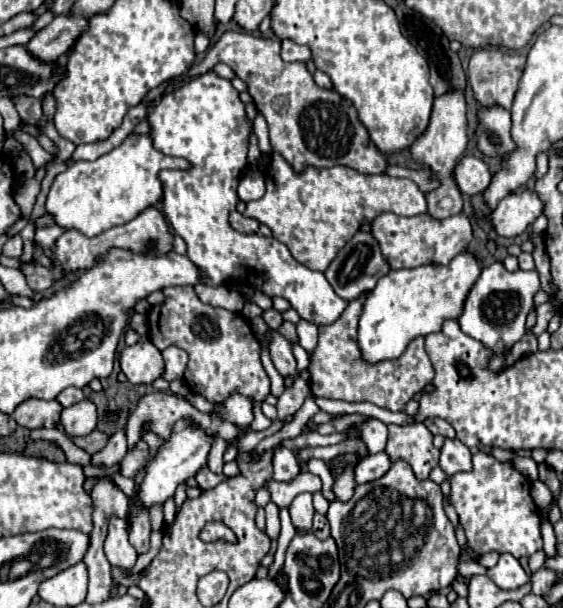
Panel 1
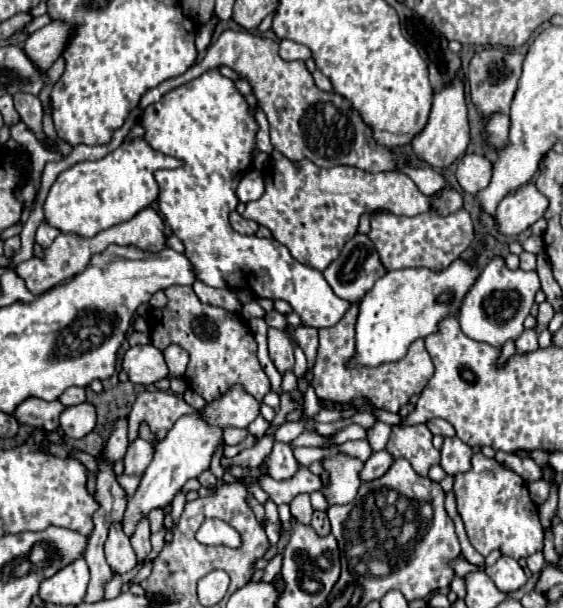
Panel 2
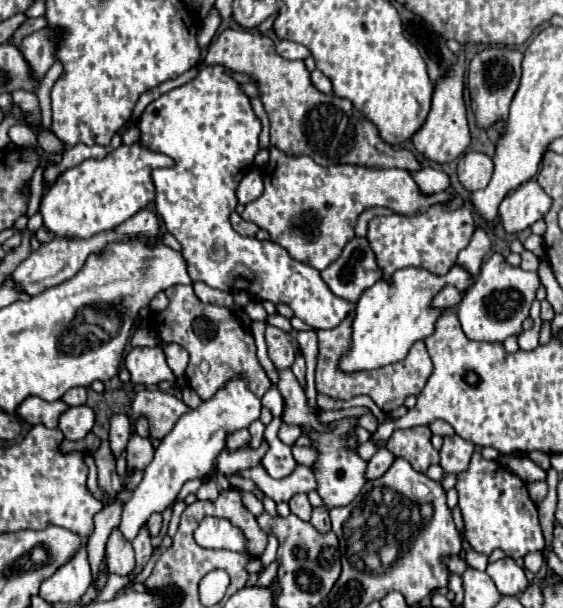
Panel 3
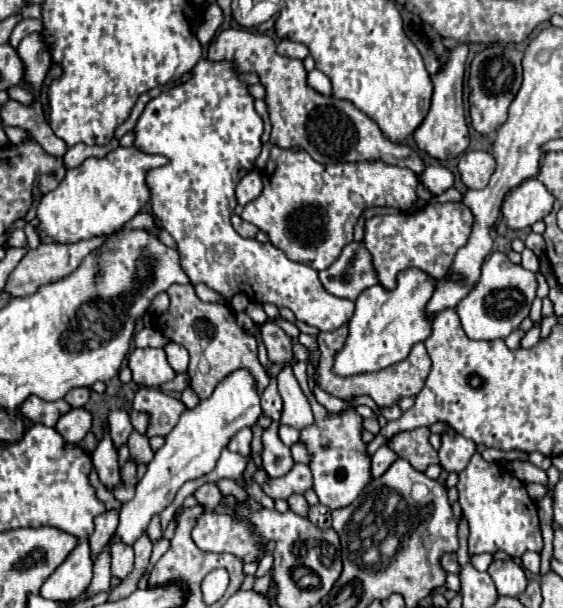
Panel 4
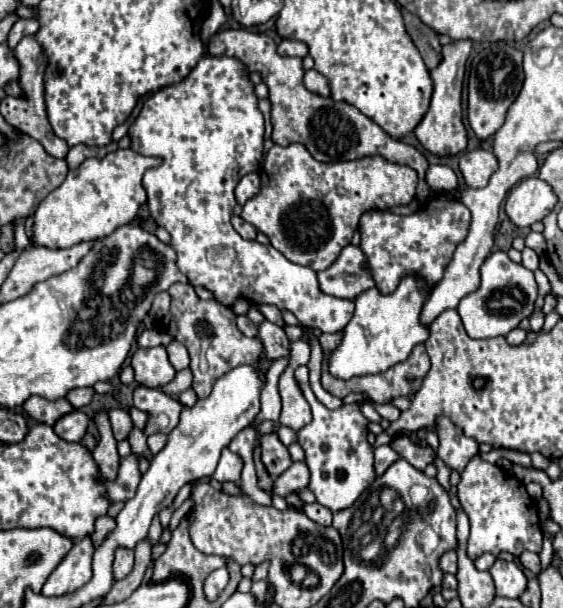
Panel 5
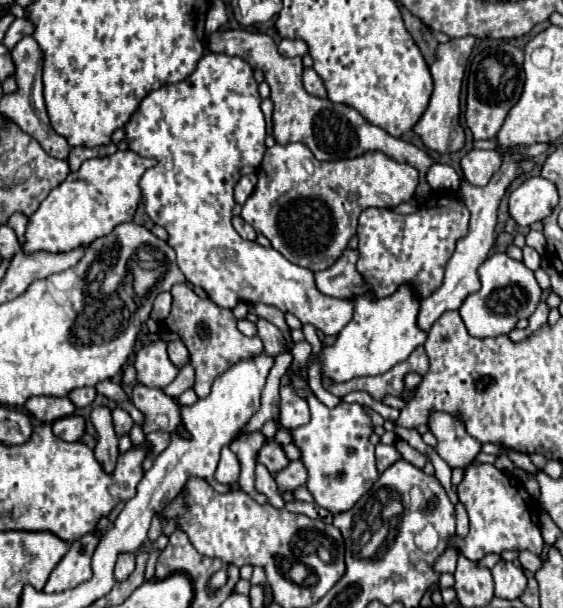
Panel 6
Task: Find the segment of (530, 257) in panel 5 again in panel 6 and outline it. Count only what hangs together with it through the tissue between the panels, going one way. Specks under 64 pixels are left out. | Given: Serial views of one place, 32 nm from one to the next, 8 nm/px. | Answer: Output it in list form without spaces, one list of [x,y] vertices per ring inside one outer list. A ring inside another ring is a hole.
[[[524,246],[524,258],[522,258],[522,262],[530,268],[530,270],[538,270],[538,266],[540,266],[540,254],[534,250],[534,248],[530,248],[530,246]]]

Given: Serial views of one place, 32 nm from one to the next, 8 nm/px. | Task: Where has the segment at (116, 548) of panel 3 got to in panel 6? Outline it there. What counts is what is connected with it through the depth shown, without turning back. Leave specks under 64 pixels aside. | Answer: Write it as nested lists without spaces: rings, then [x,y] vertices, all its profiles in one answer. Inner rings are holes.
[[[124,552],[124,556],[118,556],[116,568],[114,568],[114,578],[116,580],[126,580],[134,570],[134,554]]]

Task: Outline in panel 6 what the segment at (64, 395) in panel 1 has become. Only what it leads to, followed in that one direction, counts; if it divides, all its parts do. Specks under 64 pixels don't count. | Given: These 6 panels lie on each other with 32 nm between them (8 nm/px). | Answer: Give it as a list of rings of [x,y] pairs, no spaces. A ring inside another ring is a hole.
[[[76,388],[76,390],[72,390],[72,392],[68,394],[68,398],[72,400],[72,404],[74,404],[76,408],[88,406],[88,404],[94,400],[94,396],[96,396],[96,390],[94,390],[94,388]]]

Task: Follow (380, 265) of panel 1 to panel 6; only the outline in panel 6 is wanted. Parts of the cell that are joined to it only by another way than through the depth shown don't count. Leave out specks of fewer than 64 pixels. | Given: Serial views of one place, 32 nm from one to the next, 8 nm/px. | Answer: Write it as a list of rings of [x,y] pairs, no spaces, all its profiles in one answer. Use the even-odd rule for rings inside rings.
[[[346,248],[342,252],[340,260],[336,260],[336,264],[332,264],[332,268],[328,268],[324,272],[316,272],[318,290],[332,298],[352,300],[352,292],[356,292],[356,288],[360,288],[360,284],[364,284],[364,276],[360,276],[360,272],[356,268],[358,258],[360,258],[358,250]]]

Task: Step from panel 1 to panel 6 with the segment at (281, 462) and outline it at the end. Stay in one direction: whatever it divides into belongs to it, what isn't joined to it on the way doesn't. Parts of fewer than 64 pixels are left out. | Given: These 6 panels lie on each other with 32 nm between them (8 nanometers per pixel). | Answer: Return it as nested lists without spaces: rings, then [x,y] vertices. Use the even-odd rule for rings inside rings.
[[[266,438],[266,444],[258,452],[258,460],[270,470],[272,476],[276,476],[276,472],[280,472],[280,468],[286,468],[290,464],[282,444],[278,444],[274,438]]]

